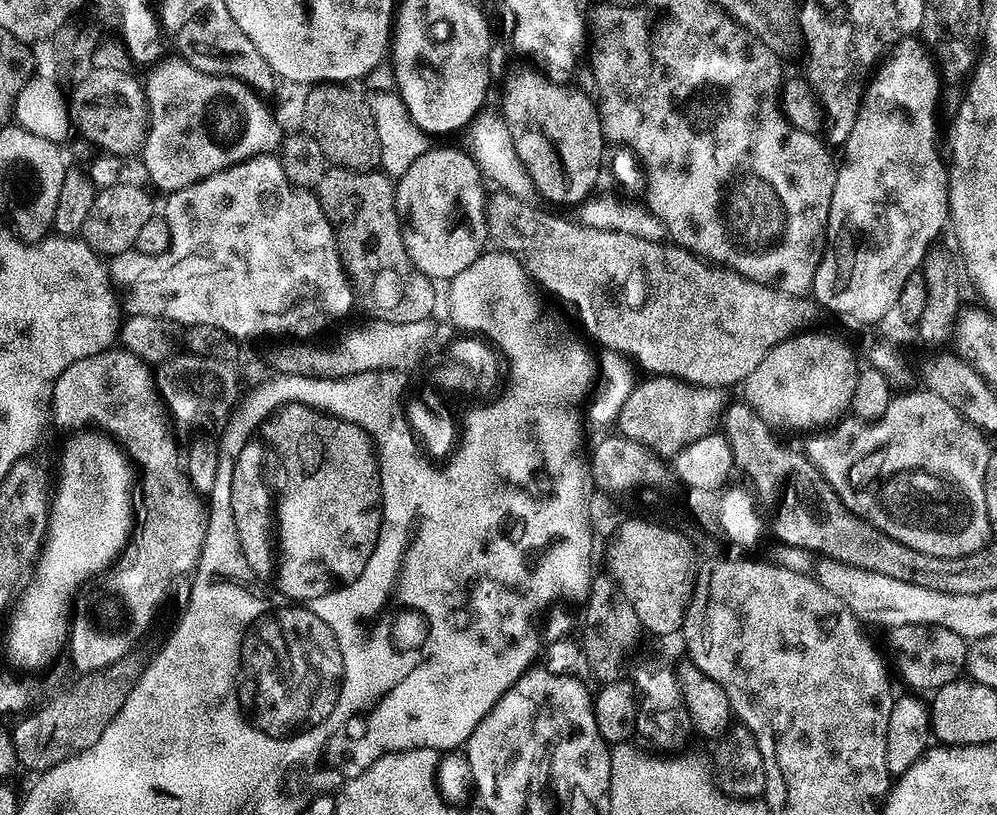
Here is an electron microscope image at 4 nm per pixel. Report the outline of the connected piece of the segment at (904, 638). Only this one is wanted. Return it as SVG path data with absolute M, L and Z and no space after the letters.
M907 624L887 629L886 636L888 648L896 659L895 675L897 672L909 684L909 689L920 694L931 694L937 688L961 679L965 671L964 662L968 657L969 641L954 634L954 630L929 624Z

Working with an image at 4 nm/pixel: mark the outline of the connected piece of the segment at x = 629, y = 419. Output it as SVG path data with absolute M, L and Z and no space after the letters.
M652 376L635 385L622 402L622 410L614 421L619 435L638 442L661 458L675 458L690 442L717 431L726 407L725 389L704 388L680 380L677 376Z

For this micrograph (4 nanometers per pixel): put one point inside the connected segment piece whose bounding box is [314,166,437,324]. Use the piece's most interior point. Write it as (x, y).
(361, 206)

